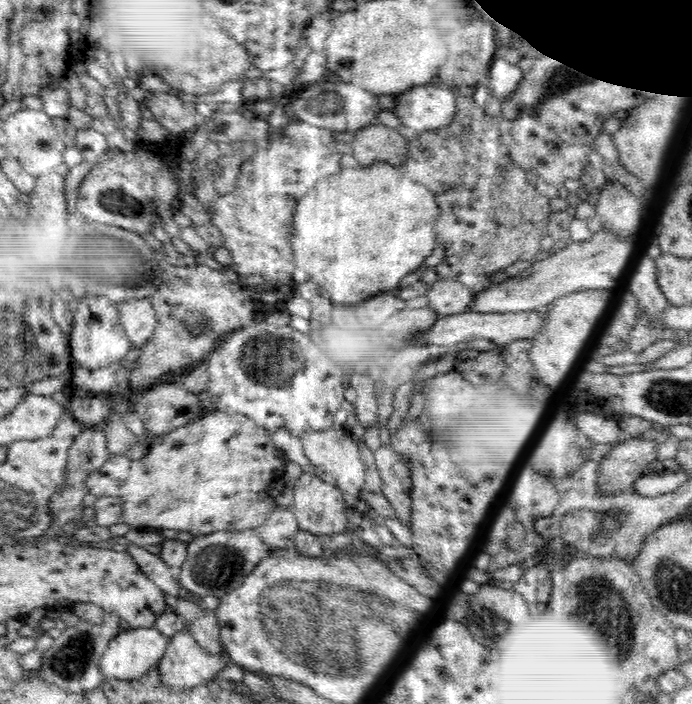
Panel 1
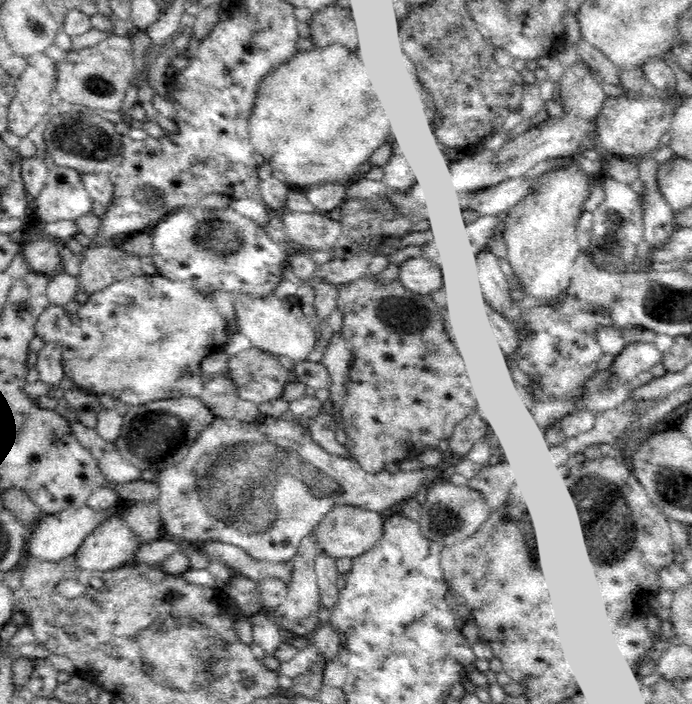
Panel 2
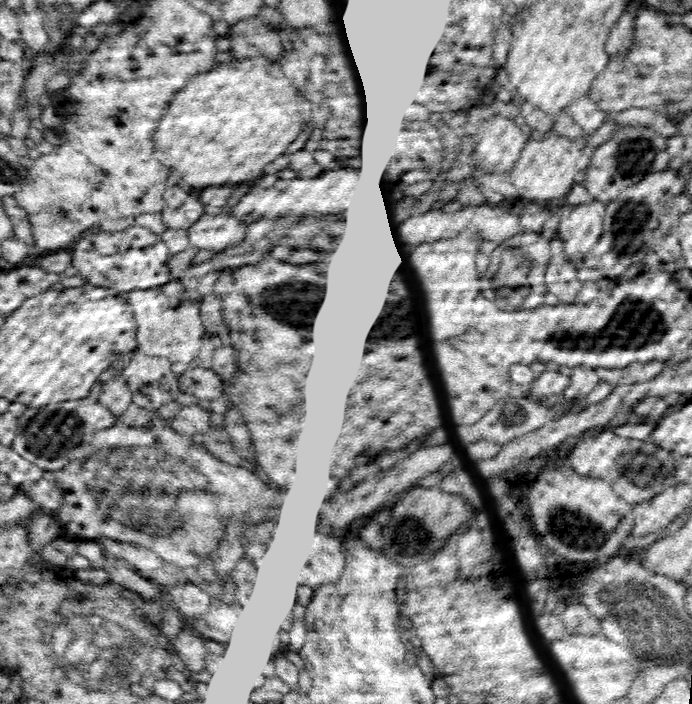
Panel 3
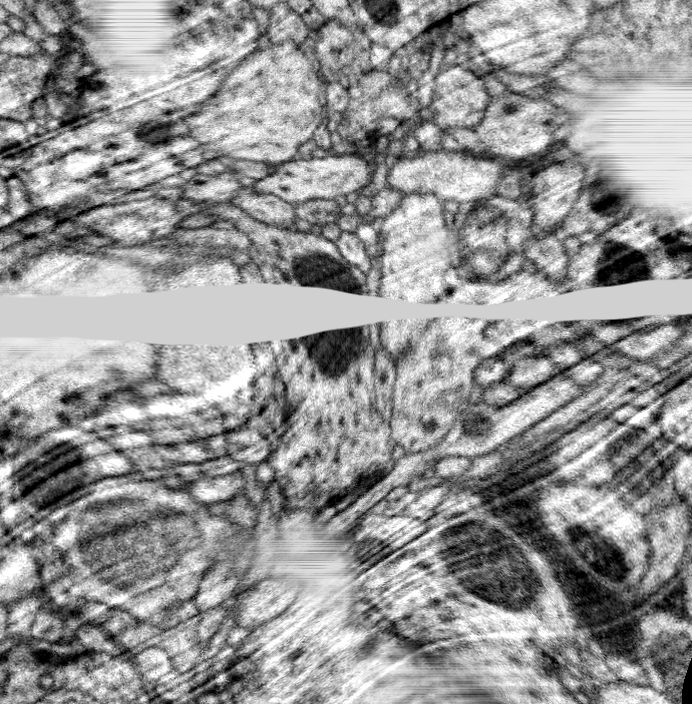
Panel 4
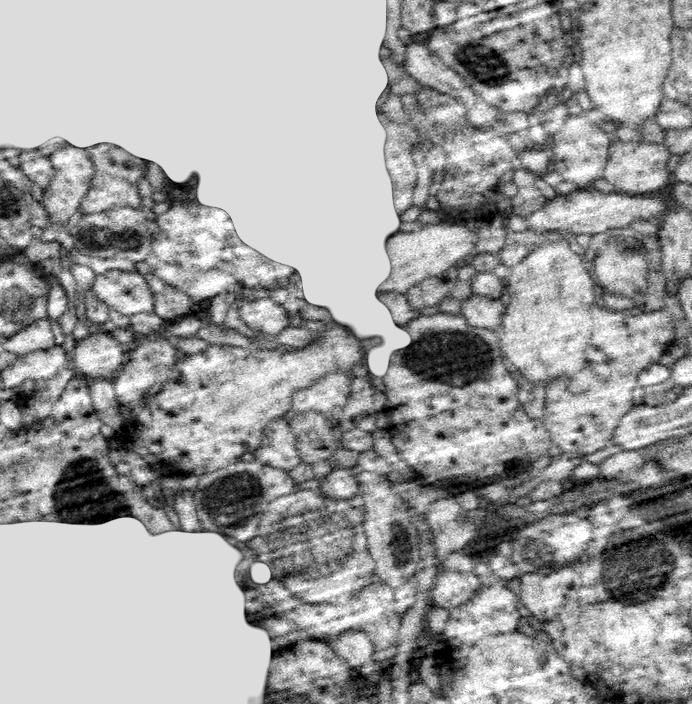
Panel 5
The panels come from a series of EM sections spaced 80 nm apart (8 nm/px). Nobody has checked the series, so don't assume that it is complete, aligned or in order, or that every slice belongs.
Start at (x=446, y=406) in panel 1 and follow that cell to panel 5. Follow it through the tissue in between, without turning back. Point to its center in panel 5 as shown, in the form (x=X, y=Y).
(x=483, y=313)

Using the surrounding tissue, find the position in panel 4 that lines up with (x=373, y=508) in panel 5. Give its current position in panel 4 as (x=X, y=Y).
(x=224, y=524)

